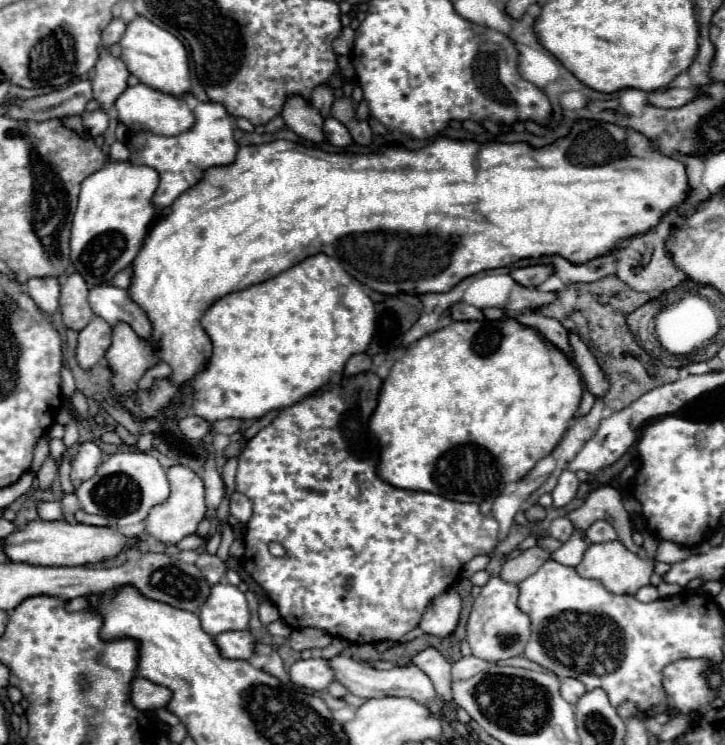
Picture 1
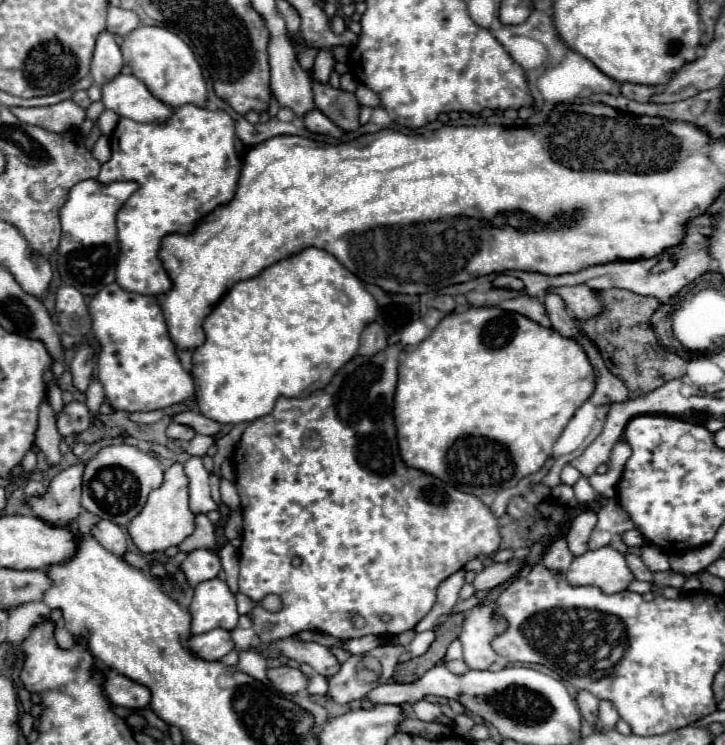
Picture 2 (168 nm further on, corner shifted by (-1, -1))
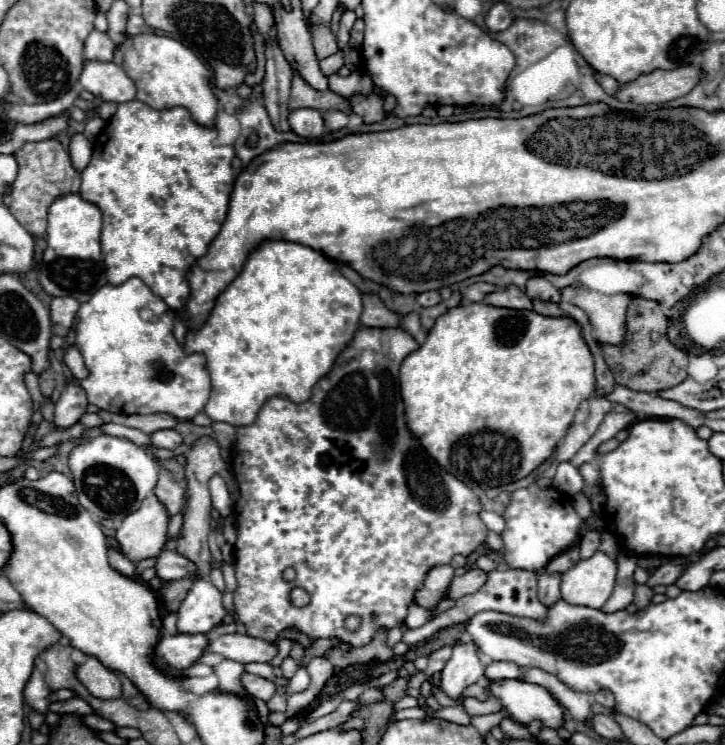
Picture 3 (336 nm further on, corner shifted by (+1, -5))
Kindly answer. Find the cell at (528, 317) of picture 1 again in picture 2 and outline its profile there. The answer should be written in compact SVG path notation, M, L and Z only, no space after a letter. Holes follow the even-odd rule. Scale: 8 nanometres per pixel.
M518 297L518 299L506 299L500 303L500 307L504 311L514 311L514 313L520 313L532 321L536 321L538 325L542 327L550 327L550 319L548 319L548 313L542 305L540 299L536 297Z

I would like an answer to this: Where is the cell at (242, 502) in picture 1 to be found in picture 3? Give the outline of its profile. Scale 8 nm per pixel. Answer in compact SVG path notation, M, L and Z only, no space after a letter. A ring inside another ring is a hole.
M214 475L210 479L210 495L212 495L212 507L218 509L218 513L222 517L232 515L232 499L230 499L230 491L228 485L224 483L224 479L220 475Z

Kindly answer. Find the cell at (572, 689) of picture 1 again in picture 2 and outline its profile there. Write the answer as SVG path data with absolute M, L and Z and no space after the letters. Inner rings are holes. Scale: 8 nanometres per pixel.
M578 691L576 695L576 705L582 713L582 717L588 721L588 723L594 723L596 721L596 707L598 707L598 699L588 693L588 691Z

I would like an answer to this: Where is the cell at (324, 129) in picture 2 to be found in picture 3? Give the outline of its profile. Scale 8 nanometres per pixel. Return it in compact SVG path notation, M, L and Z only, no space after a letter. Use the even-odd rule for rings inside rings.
M296 109L296 111L290 111L288 123L290 123L292 131L296 135L300 135L300 137L316 139L316 137L326 133L322 113L316 111L316 109Z

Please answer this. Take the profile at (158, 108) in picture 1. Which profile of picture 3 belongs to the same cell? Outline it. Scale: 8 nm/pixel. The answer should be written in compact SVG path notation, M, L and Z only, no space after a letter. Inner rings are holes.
M84 61L82 73L80 73L80 85L82 89L94 93L102 101L114 101L114 103L126 103L136 97L136 85L134 81L112 61Z

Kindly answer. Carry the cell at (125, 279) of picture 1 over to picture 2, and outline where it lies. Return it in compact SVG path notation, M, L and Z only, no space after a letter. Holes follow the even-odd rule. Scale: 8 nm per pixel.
M182 105L164 125L120 119L120 123L114 129L114 135L110 137L110 145L112 145L112 159L102 165L98 181L140 183L140 189L122 205L116 217L116 227L122 247L122 255L116 267L116 283L126 291L134 291L142 295L162 295L170 289L170 279L166 277L166 271L162 269L158 259L160 239L166 233L190 231L196 223L202 221L206 213L210 213L218 205L228 203L234 197L236 181L240 175L240 159L234 147L234 121L222 109L210 111L206 107Z

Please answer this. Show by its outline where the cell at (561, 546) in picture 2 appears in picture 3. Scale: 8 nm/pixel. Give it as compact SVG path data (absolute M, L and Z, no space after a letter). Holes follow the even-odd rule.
M540 571L538 575L538 599L542 605L550 607L560 599L560 575L548 575L546 571Z

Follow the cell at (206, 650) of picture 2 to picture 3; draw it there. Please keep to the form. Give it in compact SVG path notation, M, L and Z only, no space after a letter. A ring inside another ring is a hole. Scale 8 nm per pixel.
M162 635L154 647L154 663L158 669L182 671L198 661L206 645L204 635Z

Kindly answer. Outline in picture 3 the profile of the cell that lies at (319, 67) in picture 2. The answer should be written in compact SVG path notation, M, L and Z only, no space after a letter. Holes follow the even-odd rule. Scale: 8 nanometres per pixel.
M326 21L316 25L316 29L312 31L312 39L314 39L314 49L316 49L318 59L324 59L324 57L328 57L328 55L338 51L336 35L332 31L332 25L326 23Z

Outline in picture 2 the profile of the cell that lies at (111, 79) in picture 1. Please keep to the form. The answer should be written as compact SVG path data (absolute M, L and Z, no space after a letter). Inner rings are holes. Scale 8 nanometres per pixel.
M102 31L96 41L94 59L92 59L92 77L96 85L106 85L106 81L112 81L118 77L118 73L124 67L124 59L120 53L120 47L116 45L112 33Z

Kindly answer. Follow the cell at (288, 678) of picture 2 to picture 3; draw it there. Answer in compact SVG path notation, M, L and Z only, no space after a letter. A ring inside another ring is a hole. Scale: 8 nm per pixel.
M244 673L244 677L240 679L242 681L242 687L248 695L256 697L256 699L262 699L262 701L268 701L274 691L276 691L276 685L272 681L266 681L258 675L250 675L250 673Z

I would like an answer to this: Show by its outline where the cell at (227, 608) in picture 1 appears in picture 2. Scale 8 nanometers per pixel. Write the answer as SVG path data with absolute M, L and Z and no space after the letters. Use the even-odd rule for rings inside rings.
M210 579L210 581L204 581L204 583L200 583L196 587L196 593L194 593L194 599L190 603L188 613L192 615L192 633L194 635L212 631L216 627L236 629L238 627L238 619L240 619L240 613L236 609L236 597L230 591L230 587L220 579Z

